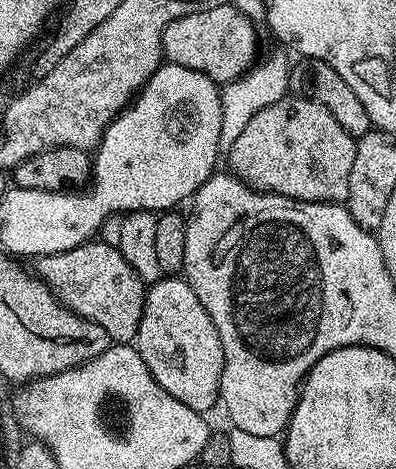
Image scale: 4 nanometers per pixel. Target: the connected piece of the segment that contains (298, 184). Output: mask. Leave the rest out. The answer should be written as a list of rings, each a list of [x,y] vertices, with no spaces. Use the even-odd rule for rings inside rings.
[[[285,97],[252,117],[228,150],[229,170],[255,191],[269,191],[305,203],[345,204],[356,139],[332,117],[324,105],[311,99]]]

